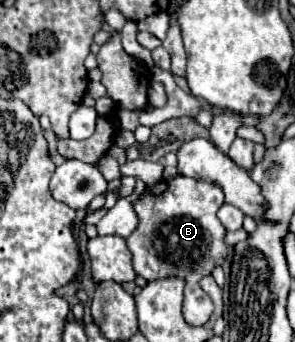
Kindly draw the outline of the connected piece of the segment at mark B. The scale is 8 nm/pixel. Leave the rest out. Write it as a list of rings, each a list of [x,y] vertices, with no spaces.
[[[177,176],[171,182],[159,182],[151,188],[147,188],[139,200],[135,202],[135,212],[139,216],[139,226],[135,228],[135,232],[127,238],[127,246],[129,252],[133,256],[133,270],[137,276],[143,276],[145,280],[157,280],[157,278],[183,278],[187,280],[185,286],[185,300],[183,300],[183,318],[187,324],[191,326],[201,326],[201,316],[193,316],[193,290],[197,286],[197,282],[211,274],[211,270],[219,264],[223,264],[225,256],[227,256],[227,244],[223,242],[225,236],[225,228],[217,218],[217,210],[223,204],[223,192],[211,184],[211,182],[201,182],[201,180],[193,180],[193,178],[185,178],[185,176]]]

